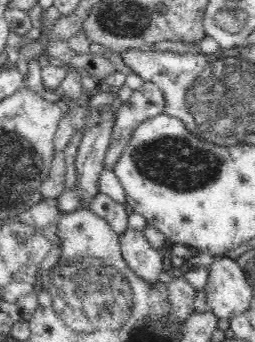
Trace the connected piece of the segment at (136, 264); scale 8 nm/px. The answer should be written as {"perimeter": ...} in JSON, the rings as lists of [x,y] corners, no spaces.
{"perimeter":[[[127,227],[119,235],[120,248],[127,266],[135,272],[135,275],[146,285],[153,289],[159,283],[159,275],[163,273],[163,257],[155,248],[150,246],[143,230]]]}

